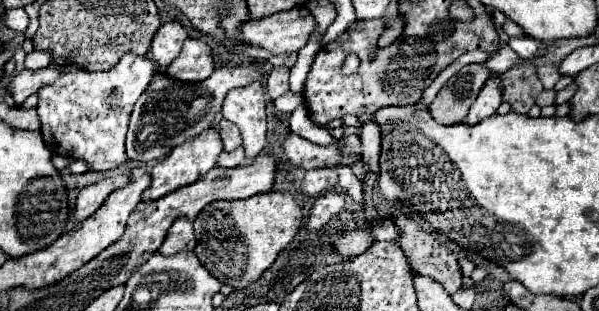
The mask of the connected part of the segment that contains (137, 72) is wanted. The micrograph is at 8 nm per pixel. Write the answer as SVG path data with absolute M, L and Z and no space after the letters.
M125 54L111 70L89 72L71 68L69 74L61 76L57 82L43 86L37 96L37 112L41 120L41 136L53 154L65 158L83 160L93 174L107 176L115 168L123 166L125 158L125 134L129 116L137 98L149 86L157 66L135 54Z

